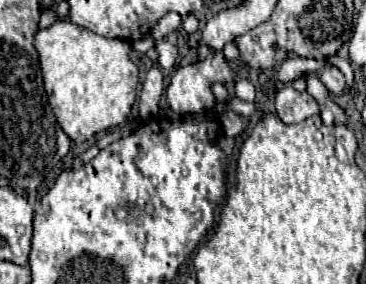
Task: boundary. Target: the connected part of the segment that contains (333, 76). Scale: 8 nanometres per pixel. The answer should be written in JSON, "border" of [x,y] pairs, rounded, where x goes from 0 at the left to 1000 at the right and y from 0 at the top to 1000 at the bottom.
{"border":[[[893,225],[893,232],[883,239],[883,254],[872,261],[872,282],[877,282],[877,289],[893,303],[893,317],[899,317],[904,331],[915,331],[915,338],[937,331],[937,317],[943,317],[943,268],[932,261],[926,239],[915,239],[915,232],[904,232],[904,225]]]}

